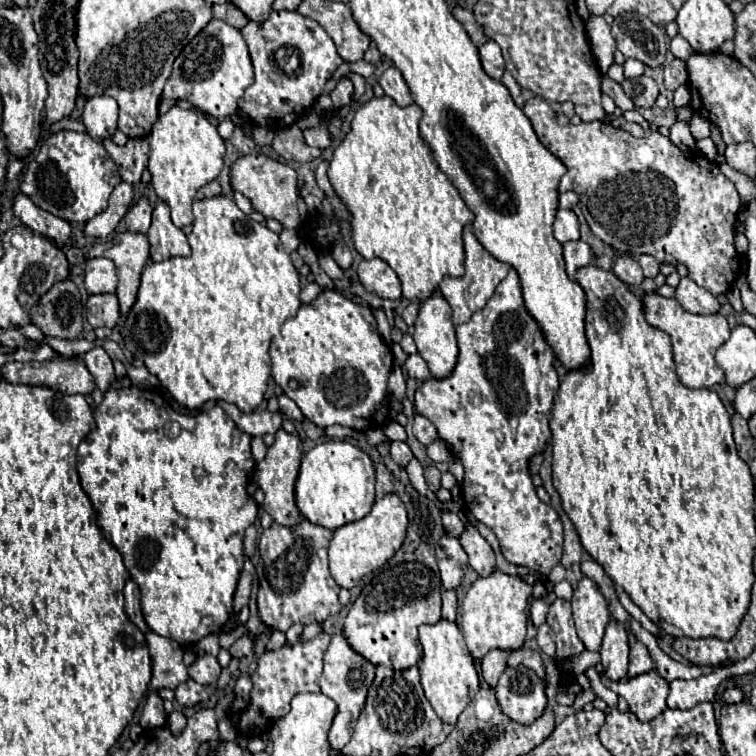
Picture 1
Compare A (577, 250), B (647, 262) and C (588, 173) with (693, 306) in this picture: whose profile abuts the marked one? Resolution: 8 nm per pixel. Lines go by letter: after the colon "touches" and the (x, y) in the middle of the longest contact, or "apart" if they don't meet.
A: apart
B: apart
C: touches (702, 287)

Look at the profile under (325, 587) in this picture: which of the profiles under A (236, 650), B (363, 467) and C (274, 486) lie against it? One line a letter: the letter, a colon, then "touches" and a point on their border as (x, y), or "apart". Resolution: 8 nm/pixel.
A: apart
B: touches (318, 524)
C: touches (287, 525)

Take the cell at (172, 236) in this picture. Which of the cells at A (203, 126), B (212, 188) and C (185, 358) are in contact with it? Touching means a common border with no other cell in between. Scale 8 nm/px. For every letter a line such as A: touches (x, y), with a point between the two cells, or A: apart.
A: touches (170, 214)
B: apart
C: touches (177, 256)

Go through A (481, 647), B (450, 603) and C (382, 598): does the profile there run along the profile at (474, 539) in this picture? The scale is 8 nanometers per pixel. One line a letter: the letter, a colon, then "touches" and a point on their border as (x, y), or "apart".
A: touches (488, 574)
B: apart
C: apart

